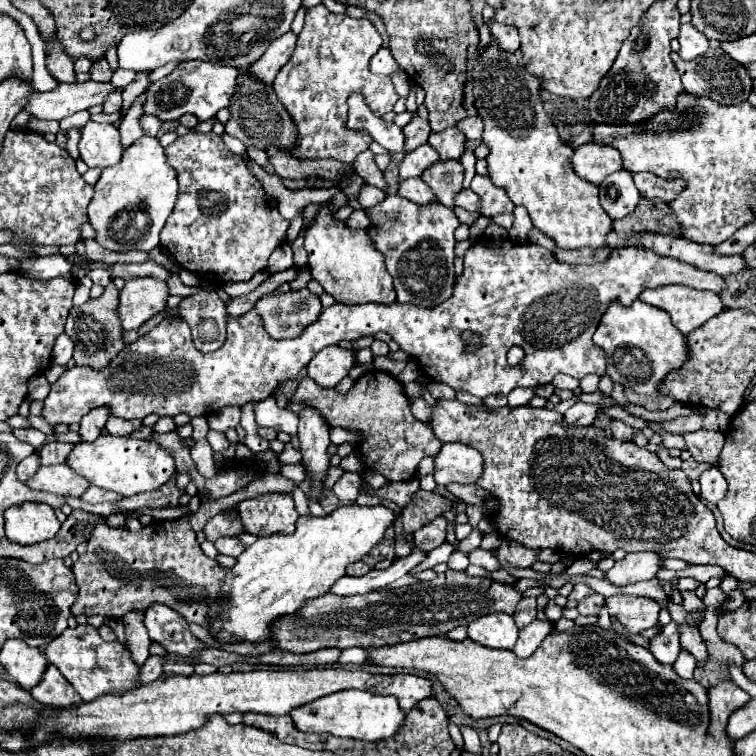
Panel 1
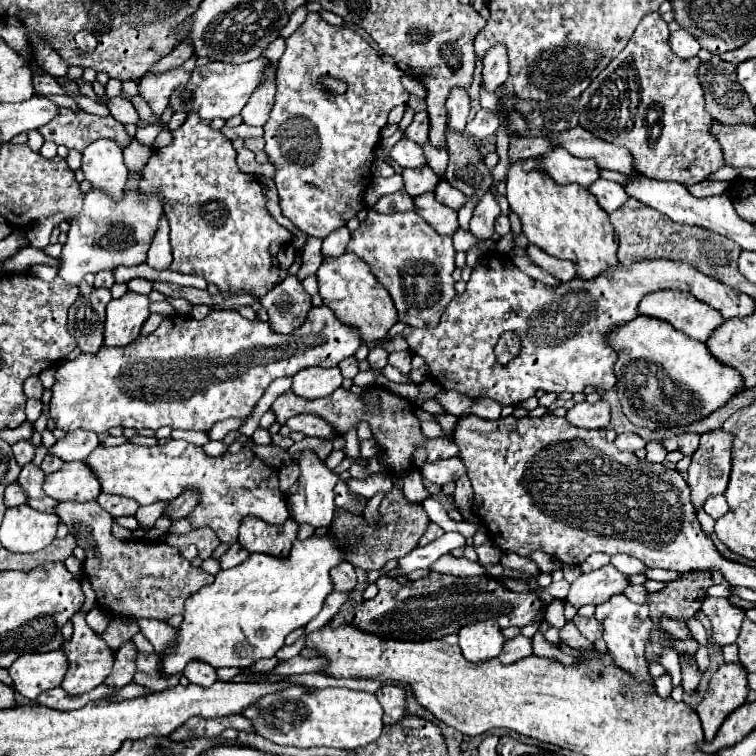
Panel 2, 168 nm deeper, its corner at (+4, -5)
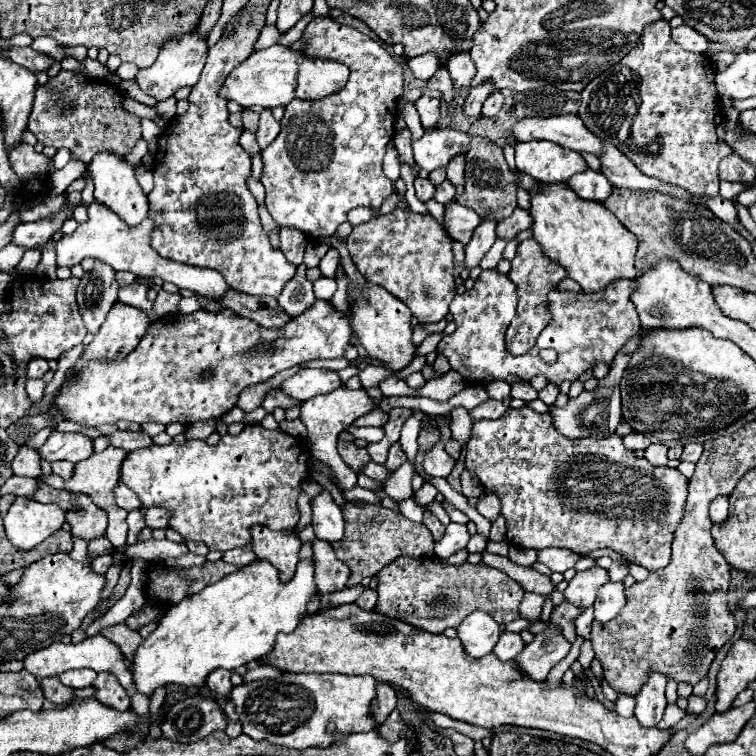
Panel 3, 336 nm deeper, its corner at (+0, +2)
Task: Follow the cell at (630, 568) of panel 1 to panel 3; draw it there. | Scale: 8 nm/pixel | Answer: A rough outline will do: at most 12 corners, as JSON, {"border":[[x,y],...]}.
{"border":[[592,567],[574,575],[564,597],[590,607],[596,591],[610,581],[608,569]]}

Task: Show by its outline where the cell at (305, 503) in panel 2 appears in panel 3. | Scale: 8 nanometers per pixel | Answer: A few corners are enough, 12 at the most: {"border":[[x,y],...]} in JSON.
{"border":[[330,491],[310,501],[316,537],[344,537],[344,519]]}

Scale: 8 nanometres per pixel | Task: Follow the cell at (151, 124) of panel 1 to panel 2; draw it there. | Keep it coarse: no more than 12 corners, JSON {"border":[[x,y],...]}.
{"border":[[182,68],[148,74],[138,82],[138,94],[156,116],[168,106],[176,88],[188,84]]}

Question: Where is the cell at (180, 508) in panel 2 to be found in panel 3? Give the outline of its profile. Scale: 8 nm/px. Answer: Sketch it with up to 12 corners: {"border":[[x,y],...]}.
{"border":[[154,507],[146,511],[150,529],[168,527],[172,513]]}

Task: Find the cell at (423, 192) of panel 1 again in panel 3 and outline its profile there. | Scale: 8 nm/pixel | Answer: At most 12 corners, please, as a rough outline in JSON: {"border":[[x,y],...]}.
{"border":[[446,203],[444,225],[454,241],[468,245],[482,219],[468,207]]}

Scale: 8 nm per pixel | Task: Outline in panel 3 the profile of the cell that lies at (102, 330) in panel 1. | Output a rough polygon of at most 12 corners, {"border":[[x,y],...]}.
{"border":[[96,263],[78,285],[78,311],[96,335],[116,303],[114,269]]}

